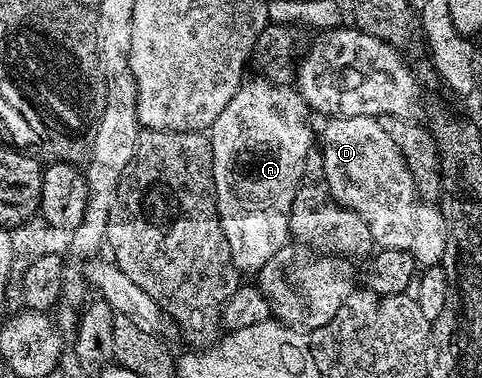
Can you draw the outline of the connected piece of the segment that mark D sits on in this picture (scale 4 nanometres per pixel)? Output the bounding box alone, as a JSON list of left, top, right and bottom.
[322,116,446,266]

